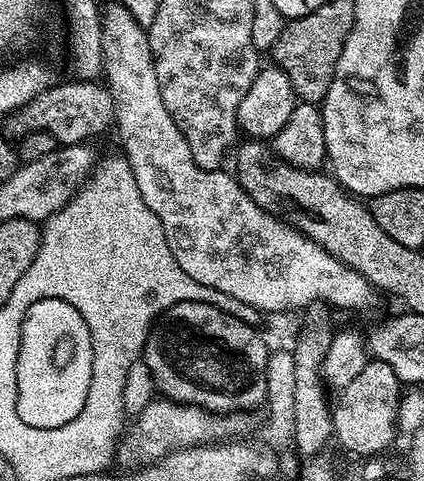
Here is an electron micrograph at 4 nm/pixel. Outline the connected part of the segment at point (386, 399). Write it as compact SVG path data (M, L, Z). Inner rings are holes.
M371 358L360 369L360 373L348 381L338 392L338 400L333 400L333 438L346 451L361 457L378 457L390 447L394 434L400 431L398 424L398 404L404 394L404 387L396 377L392 365Z

